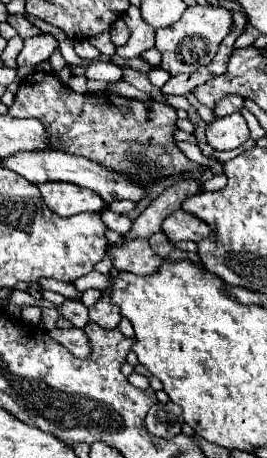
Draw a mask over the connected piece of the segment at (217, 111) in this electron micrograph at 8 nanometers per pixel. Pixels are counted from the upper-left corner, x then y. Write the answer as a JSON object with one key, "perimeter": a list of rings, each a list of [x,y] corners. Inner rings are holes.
{"perimeter":[[[230,95],[230,97],[224,97],[222,101],[218,101],[218,105],[214,105],[212,113],[214,113],[214,117],[226,117],[234,111],[240,111],[242,105],[244,105],[244,99]]]}

